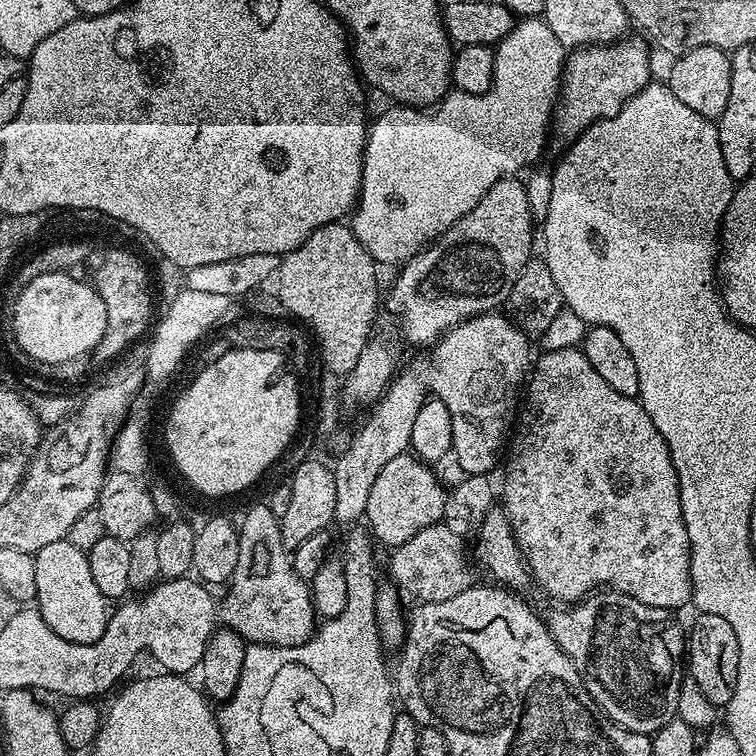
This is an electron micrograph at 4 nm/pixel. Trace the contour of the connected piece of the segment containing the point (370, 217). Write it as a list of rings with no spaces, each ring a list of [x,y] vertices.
[[[524,18],[512,27],[510,34],[506,34],[504,40],[495,45],[494,51],[496,53],[494,58],[494,78],[492,79],[490,90],[486,90],[482,94],[466,94],[465,92],[452,90],[439,104],[427,110],[409,108],[407,106],[388,106],[392,108],[386,109],[377,120],[375,117],[371,121],[368,137],[366,138],[366,146],[364,147],[360,199],[356,201],[354,211],[351,213],[350,227],[353,234],[358,238],[358,242],[362,242],[366,254],[370,254],[377,265],[403,265],[405,260],[427,248],[436,237],[444,233],[450,226],[454,226],[454,222],[458,222],[466,214],[470,214],[470,210],[474,210],[474,206],[478,206],[482,194],[486,194],[486,190],[490,190],[490,186],[494,186],[494,182],[505,179],[509,175],[508,164],[532,164],[543,154],[544,139],[550,136],[553,105],[557,100],[557,93],[560,91],[562,65],[566,59],[564,44],[558,42],[558,38],[554,38],[554,33],[550,31],[550,26],[546,26],[543,19]]]

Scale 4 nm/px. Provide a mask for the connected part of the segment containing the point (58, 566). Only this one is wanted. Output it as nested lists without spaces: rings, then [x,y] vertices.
[[[65,538],[50,542],[50,546],[42,546],[42,550],[38,550],[34,555],[34,571],[38,581],[34,604],[42,614],[46,626],[50,626],[54,634],[70,642],[98,642],[108,625],[110,604],[104,599],[102,590],[98,590],[94,577],[90,575],[88,553],[78,550],[78,546],[70,546],[70,542]]]

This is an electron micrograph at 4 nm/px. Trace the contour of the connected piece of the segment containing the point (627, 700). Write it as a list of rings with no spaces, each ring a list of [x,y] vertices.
[[[597,590],[585,596],[584,599],[575,601],[571,606],[560,606],[557,608],[560,608],[557,612],[552,612],[549,616],[546,616],[550,634],[558,642],[558,646],[566,654],[566,658],[570,658],[570,662],[574,662],[574,666],[578,670],[586,690],[592,696],[592,701],[596,703],[596,707],[609,720],[613,720],[615,724],[631,732],[651,734],[658,731],[662,726],[666,726],[666,722],[677,719],[678,690],[686,675],[686,632],[685,629],[682,630],[676,625],[676,620],[672,617],[675,615],[669,609],[646,606],[642,602],[638,602],[638,598],[630,598],[626,594],[611,590]]]

